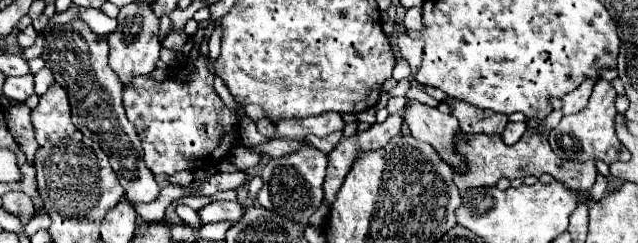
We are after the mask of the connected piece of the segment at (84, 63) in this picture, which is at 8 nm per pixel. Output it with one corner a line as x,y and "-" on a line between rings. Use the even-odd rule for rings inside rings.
73,19
65,25
55,25
49,33
45,33
41,59
53,71
55,81
61,83
61,87
65,87
65,91
69,93
73,125
77,125
85,137
95,141
109,155
111,167
125,189
125,197
133,205
151,203
159,197
161,189
143,161
141,139
133,129
133,123
127,119
121,99
125,85
109,67
107,53
107,39
89,31
89,25
85,21

